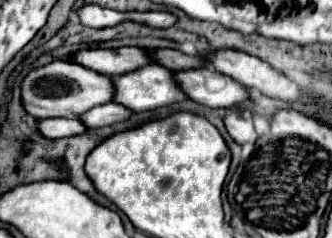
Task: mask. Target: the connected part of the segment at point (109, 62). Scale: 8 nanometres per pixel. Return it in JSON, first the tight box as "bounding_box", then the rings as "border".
{"bounding_box":[69,47,149,77],"border":[[[119,47],[119,49],[81,49],[69,57],[71,63],[83,65],[101,75],[115,77],[125,71],[135,71],[149,65],[147,51],[141,47]]]}

